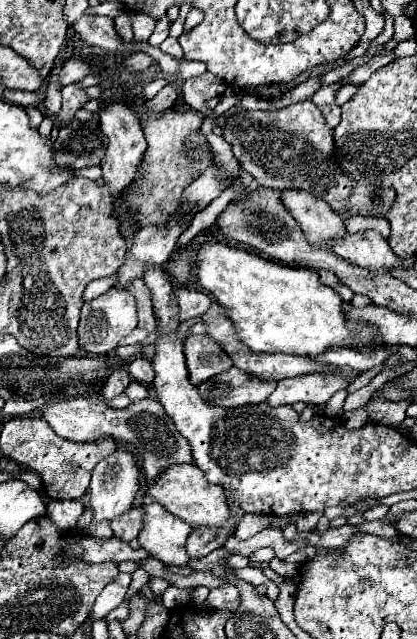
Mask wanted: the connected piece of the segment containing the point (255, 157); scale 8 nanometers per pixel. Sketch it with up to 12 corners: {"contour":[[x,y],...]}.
{"contour":[[311,99],[215,117],[261,187],[311,191],[343,219],[397,193],[355,181]]}

